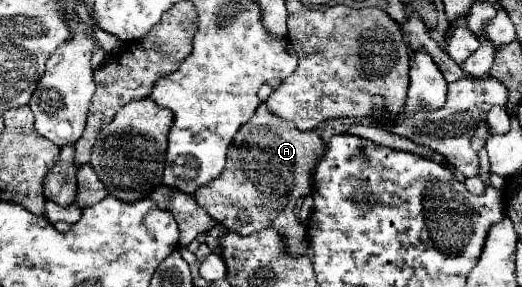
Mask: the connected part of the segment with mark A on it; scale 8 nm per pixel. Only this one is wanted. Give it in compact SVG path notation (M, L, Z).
M260 105L230 143L226 169L220 177L200 187L194 199L228 231L252 235L262 229L276 229L286 251L300 257L308 251L308 241L306 227L294 215L294 205L302 197L300 191L312 191L312 173L324 149L326 143L316 131L300 131Z

